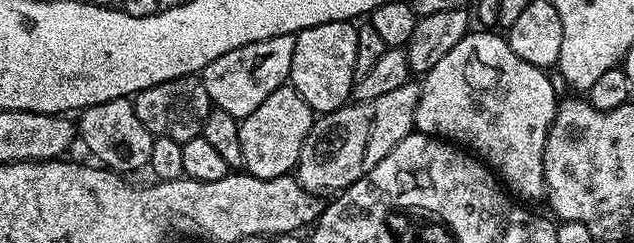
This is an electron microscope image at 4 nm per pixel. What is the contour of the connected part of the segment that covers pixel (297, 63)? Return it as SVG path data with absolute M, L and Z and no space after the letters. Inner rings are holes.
M350 21L321 23L295 34L289 84L297 91L297 95L301 95L301 99L305 99L305 103L309 103L312 113L332 113L352 100L351 88L357 80L355 64L358 34L358 28Z

